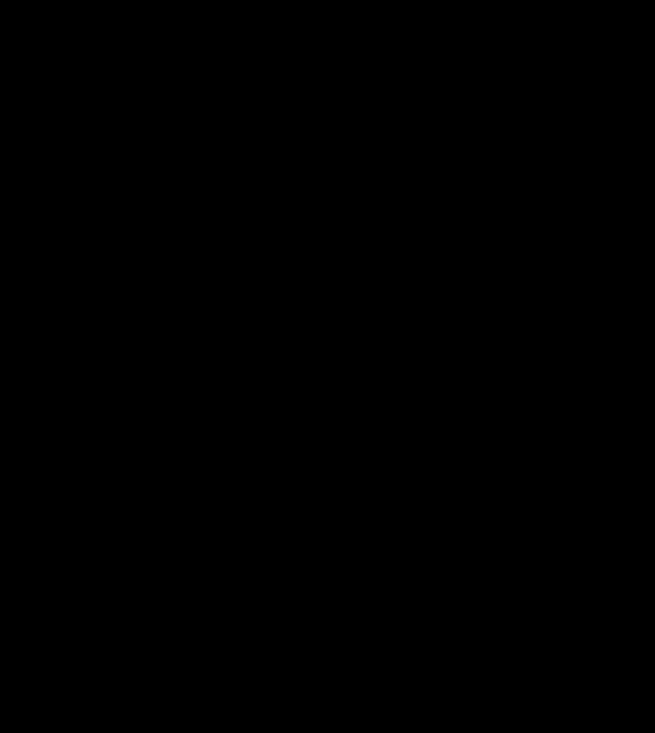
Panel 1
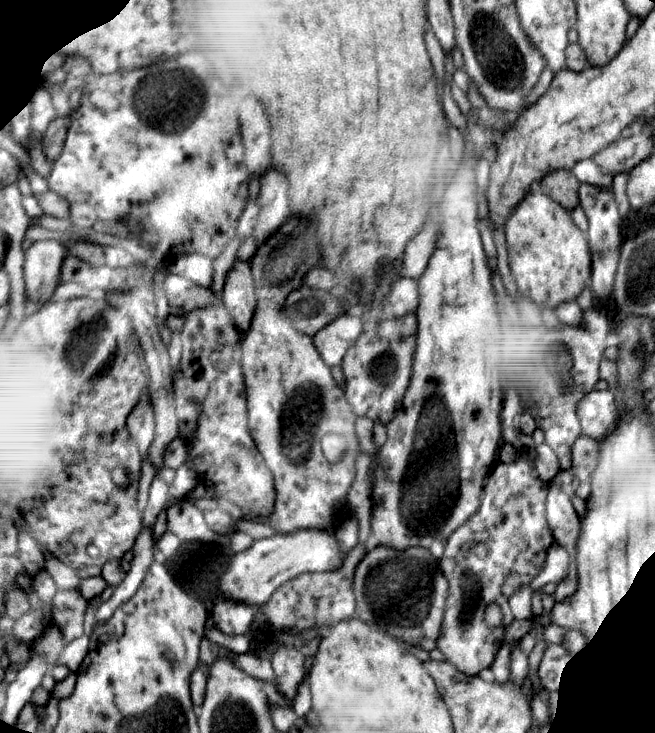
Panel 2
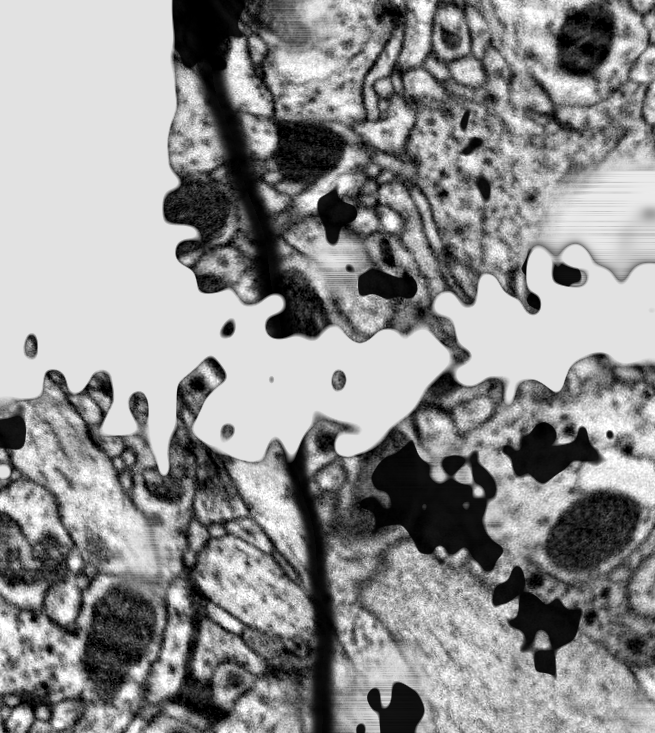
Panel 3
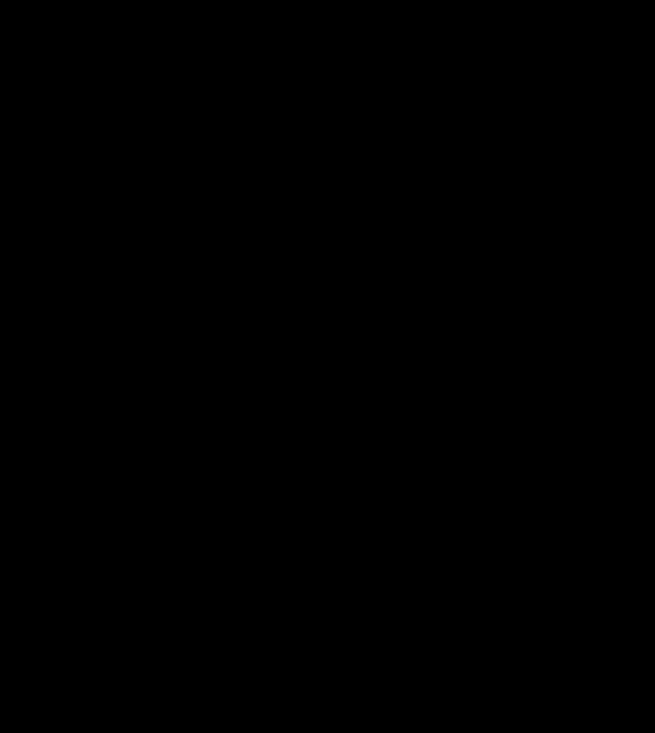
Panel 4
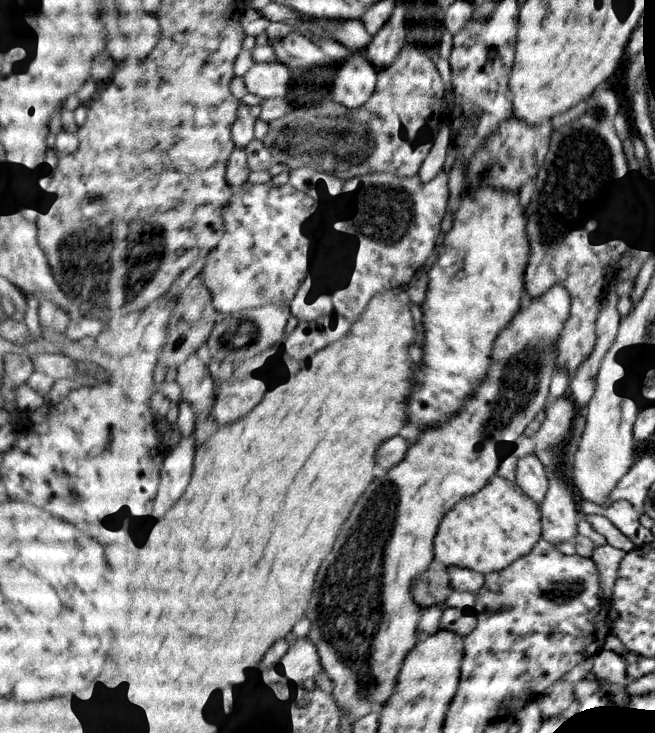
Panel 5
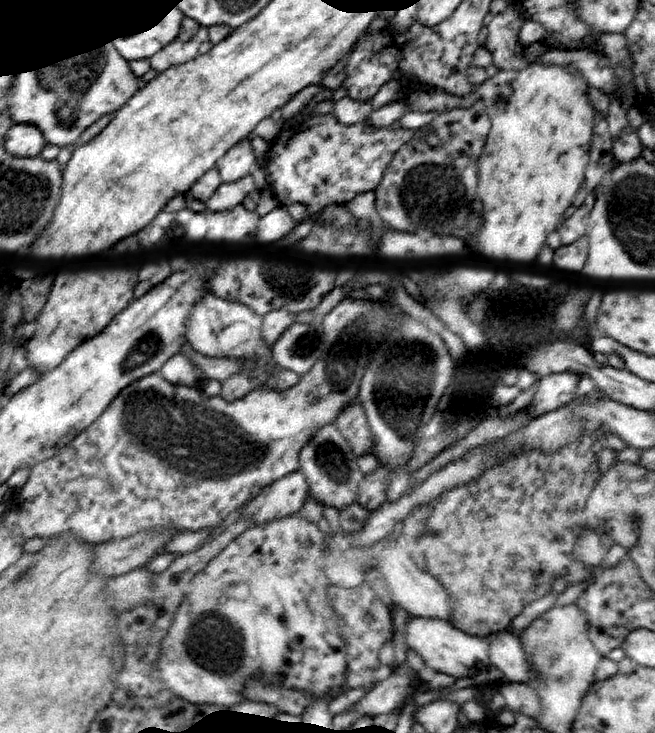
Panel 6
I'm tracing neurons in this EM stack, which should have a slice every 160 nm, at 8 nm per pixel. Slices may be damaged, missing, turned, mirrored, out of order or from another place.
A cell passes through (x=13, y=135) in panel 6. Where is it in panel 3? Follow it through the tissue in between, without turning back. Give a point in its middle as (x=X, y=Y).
(x=62, y=601)

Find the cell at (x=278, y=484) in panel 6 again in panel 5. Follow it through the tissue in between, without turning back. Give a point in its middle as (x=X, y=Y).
(x=271, y=238)

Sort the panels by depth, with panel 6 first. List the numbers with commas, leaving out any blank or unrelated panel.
6, 3, 2, 5

